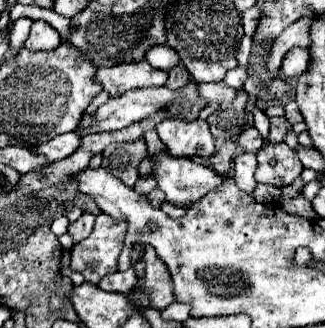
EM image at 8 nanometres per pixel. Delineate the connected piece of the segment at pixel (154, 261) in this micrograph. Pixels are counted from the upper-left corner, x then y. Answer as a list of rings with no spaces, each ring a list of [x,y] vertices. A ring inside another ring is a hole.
[[[150,245],[144,247],[144,273],[138,281],[138,287],[140,291],[146,291],[150,295],[150,307],[154,309],[162,311],[174,301],[170,273]]]

